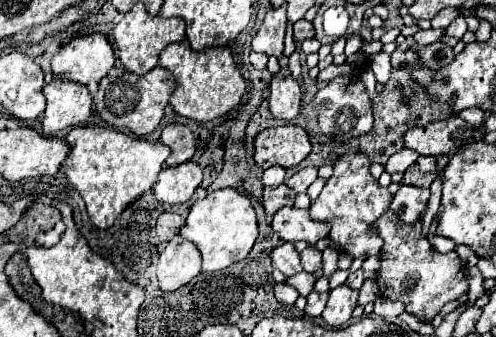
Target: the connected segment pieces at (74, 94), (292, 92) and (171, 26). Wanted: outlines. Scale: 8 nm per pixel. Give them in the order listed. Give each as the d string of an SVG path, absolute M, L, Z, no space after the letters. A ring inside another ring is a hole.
M51 80L43 86L43 94L47 98L47 108L43 116L43 132L53 136L61 130L71 130L81 124L91 114L91 96L87 86L69 82L69 80Z
M283 66L273 74L269 84L269 110L277 120L291 120L299 114L301 106L301 88L299 82L291 76L291 70Z
M137 2L125 18L113 28L113 40L119 48L119 60L121 64L139 76L147 74L151 68L157 66L161 50L171 42L183 42L185 40L185 20L183 18L163 18L163 16L149 16L145 6Z

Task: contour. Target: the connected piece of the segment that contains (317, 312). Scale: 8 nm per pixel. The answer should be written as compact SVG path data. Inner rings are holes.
M311 292L307 296L307 306L305 306L305 312L309 316L321 316L321 312L325 310L325 304L327 304L327 298L329 298L329 292Z

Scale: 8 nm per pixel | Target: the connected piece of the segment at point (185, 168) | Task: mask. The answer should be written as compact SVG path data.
M183 162L183 166L163 168L159 180L153 186L153 194L159 202L181 204L187 202L201 184L201 168L195 162Z

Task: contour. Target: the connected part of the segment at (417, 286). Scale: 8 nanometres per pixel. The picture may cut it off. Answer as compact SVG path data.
M387 210L377 222L373 222L375 232L383 238L383 248L379 252L381 268L377 272L379 292L389 300L401 300L409 314L415 314L425 320L433 320L443 304L459 300L467 294L467 270L459 254L441 254L437 252L427 236L423 234L423 220L419 218L413 224L403 222L393 210Z

